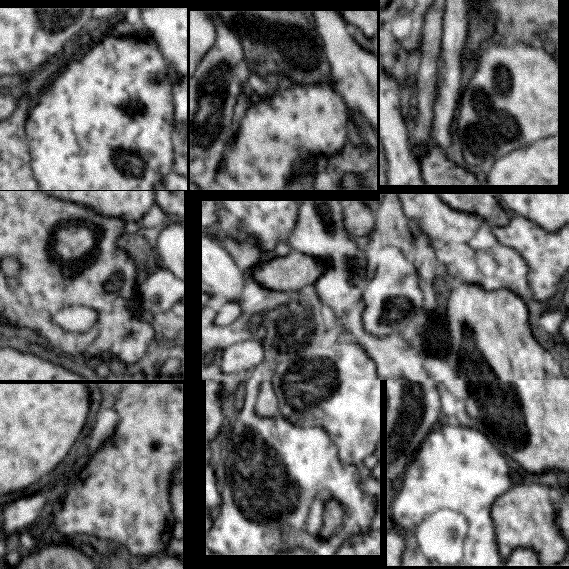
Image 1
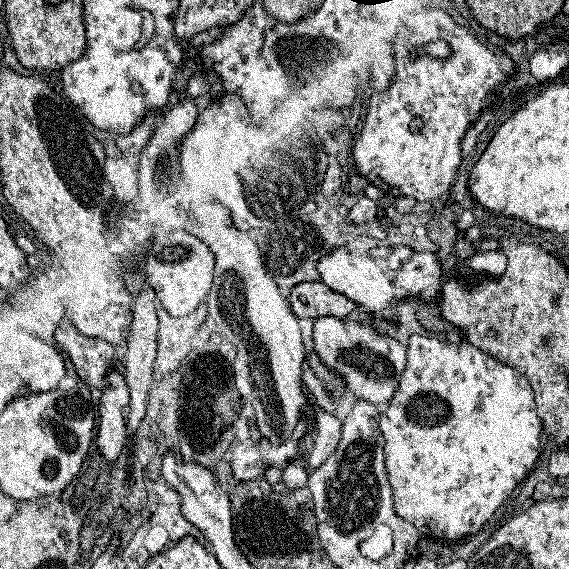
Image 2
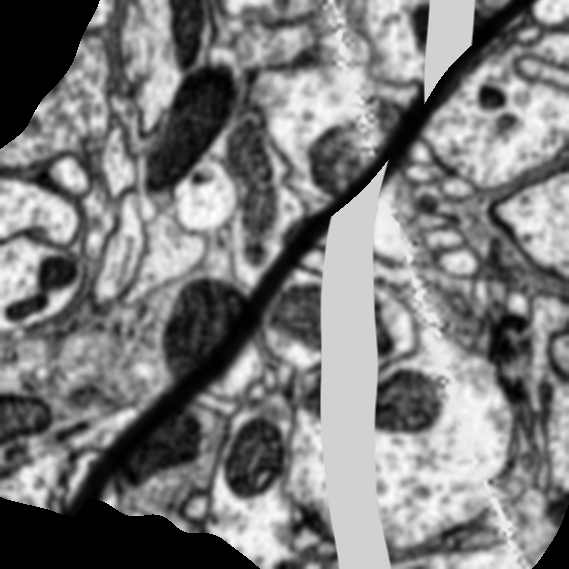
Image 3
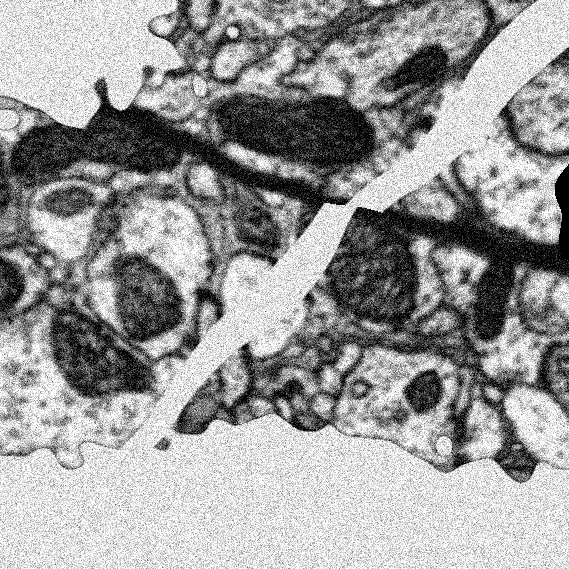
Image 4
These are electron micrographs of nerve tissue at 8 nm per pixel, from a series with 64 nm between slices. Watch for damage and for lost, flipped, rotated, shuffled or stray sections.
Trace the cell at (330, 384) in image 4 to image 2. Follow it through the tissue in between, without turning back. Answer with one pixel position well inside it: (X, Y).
(365, 210)

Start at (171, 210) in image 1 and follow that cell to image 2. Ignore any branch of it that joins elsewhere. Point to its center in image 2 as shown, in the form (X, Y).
(372, 364)

